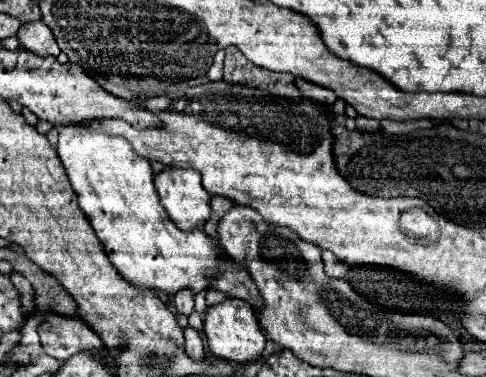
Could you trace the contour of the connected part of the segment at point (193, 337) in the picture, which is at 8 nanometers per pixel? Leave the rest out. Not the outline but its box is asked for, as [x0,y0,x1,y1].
[185,327,205,359]

